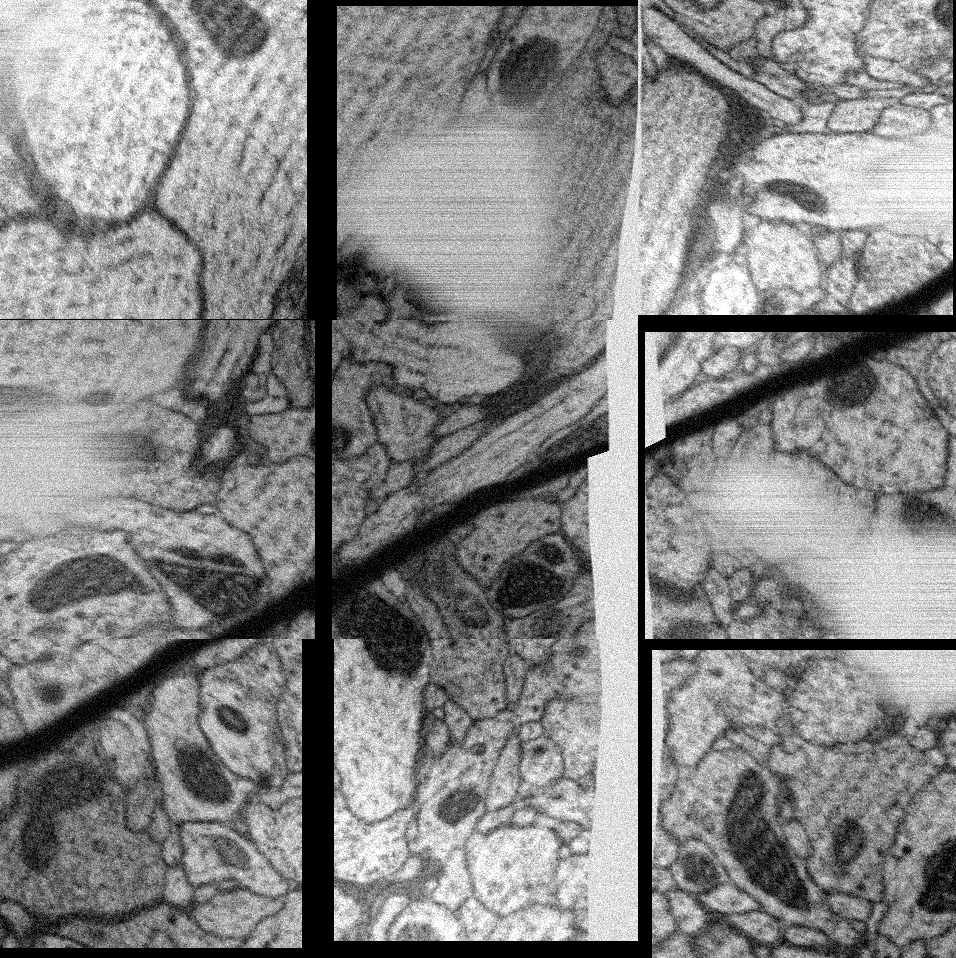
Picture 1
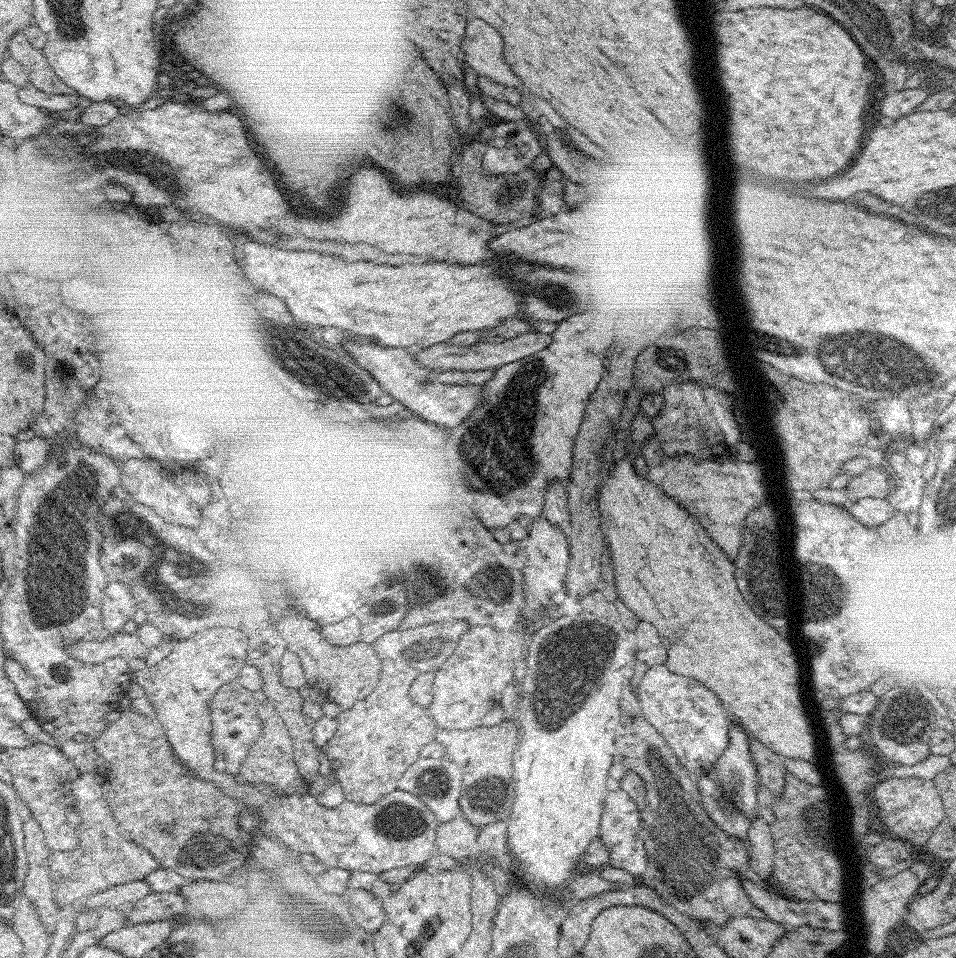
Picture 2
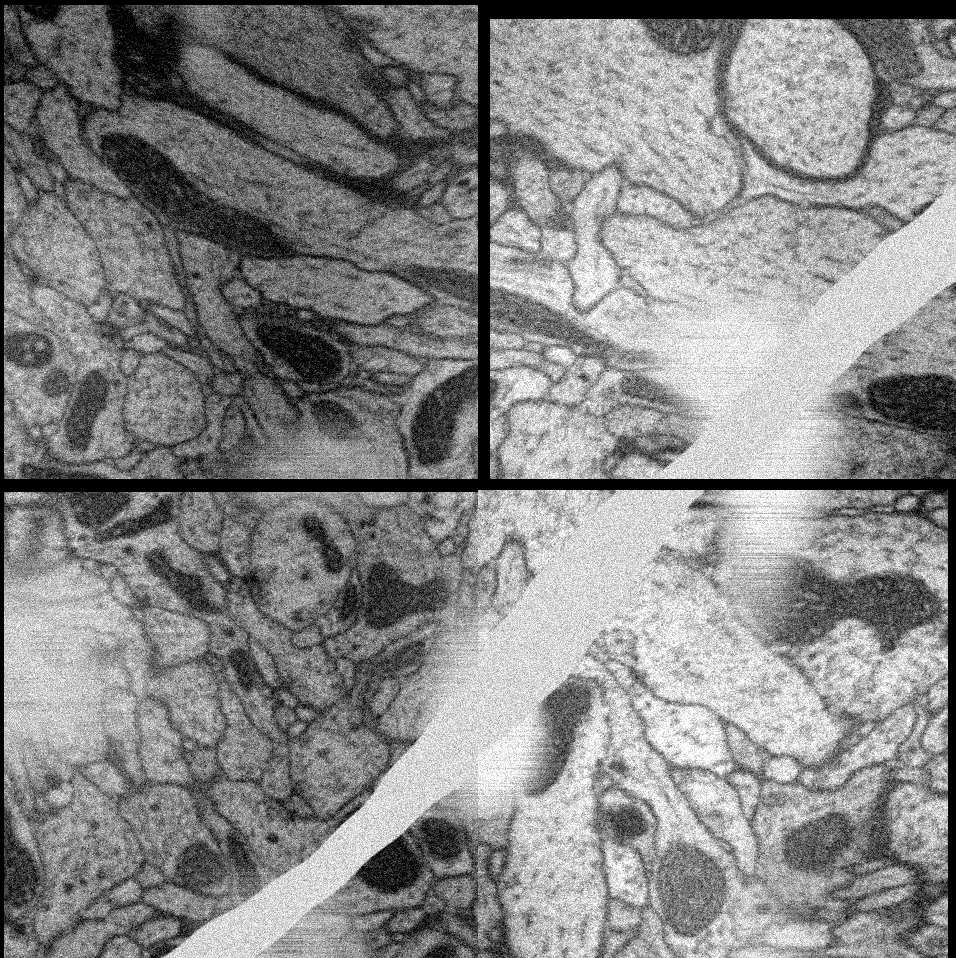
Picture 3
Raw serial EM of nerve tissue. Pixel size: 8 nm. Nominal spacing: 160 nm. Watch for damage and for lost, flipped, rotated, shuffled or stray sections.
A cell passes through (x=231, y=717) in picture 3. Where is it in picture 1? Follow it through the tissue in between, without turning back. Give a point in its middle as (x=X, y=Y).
(x=730, y=809)

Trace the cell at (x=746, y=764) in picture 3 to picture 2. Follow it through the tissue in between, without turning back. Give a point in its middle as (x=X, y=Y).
(x=769, y=763)

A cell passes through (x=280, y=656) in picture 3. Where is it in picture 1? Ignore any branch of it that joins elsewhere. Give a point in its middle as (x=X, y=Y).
(x=452, y=787)

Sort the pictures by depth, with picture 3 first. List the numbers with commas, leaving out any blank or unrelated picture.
3, 2, 1

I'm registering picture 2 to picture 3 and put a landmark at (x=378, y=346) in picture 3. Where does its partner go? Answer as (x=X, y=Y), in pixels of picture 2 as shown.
(x=427, y=364)

